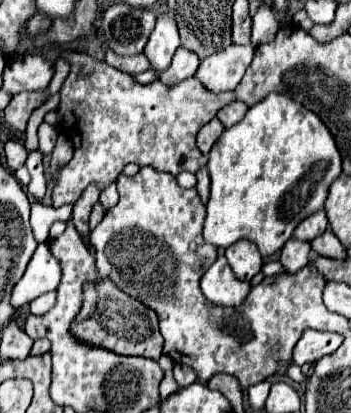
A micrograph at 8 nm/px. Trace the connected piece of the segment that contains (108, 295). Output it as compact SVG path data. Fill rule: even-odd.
M98 279L96 285L88 285L84 291L84 305L72 323L72 333L76 333L76 337L84 337L84 341L92 341L94 345L104 345L120 355L140 355L158 361L164 345L158 323L156 311L128 297L108 279Z

